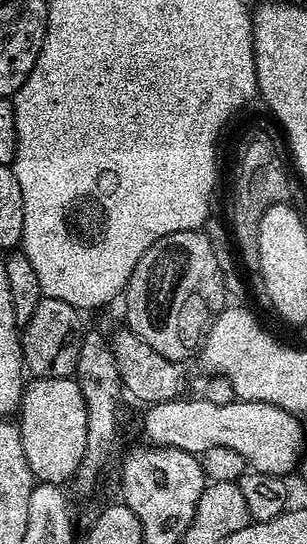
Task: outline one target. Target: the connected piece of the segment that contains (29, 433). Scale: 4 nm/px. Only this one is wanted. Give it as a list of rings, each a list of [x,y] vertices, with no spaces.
[[[72,377],[35,378],[25,388],[18,410],[18,424],[22,435],[22,451],[26,451],[26,463],[30,463],[30,471],[37,482],[58,486],[63,486],[64,481],[71,482],[86,451],[86,403],[76,380]]]

